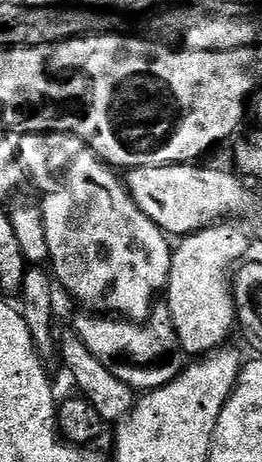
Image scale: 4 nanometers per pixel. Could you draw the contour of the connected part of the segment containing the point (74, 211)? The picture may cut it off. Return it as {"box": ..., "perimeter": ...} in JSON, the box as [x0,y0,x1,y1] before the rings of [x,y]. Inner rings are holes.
{"box":[18,131,173,321],"perimeter":[[[46,131],[40,135],[25,135],[18,140],[19,159],[23,162],[23,169],[28,180],[31,179],[44,191],[47,196],[41,202],[43,220],[45,221],[45,241],[49,241],[49,267],[53,272],[53,279],[60,288],[64,287],[73,298],[79,303],[84,303],[84,308],[95,313],[106,313],[108,316],[119,316],[132,321],[146,321],[151,316],[151,311],[155,308],[157,296],[155,294],[166,292],[167,282],[171,273],[171,256],[173,254],[173,243],[166,231],[156,225],[133,201],[133,197],[128,193],[124,180],[119,179],[114,170],[96,155],[95,151],[85,141],[81,141],[76,135],[69,133],[57,133],[56,131]]]}

